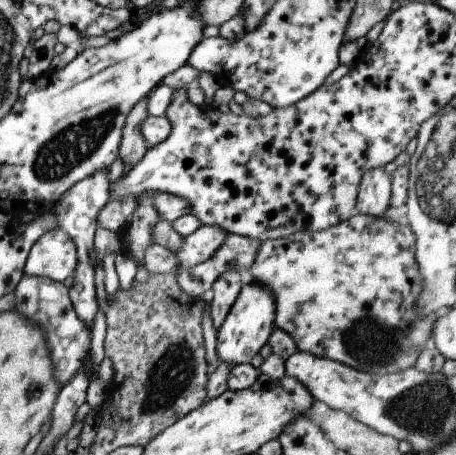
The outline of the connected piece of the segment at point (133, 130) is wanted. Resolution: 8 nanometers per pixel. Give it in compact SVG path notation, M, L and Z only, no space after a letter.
M143 97L129 112L123 127L118 156L125 163L124 171L131 171L145 155L148 143L141 135L141 123L149 117L147 97Z

